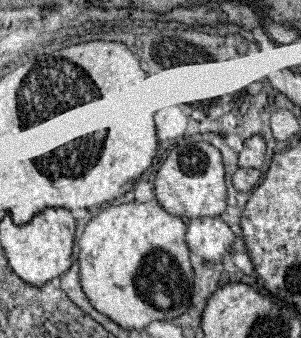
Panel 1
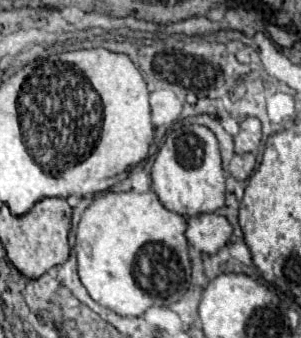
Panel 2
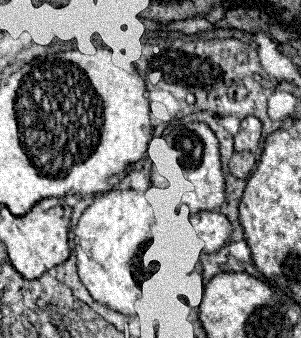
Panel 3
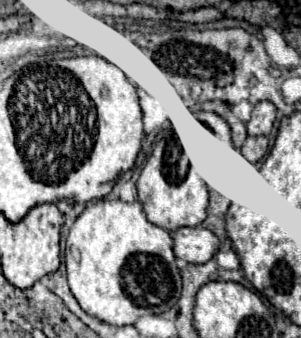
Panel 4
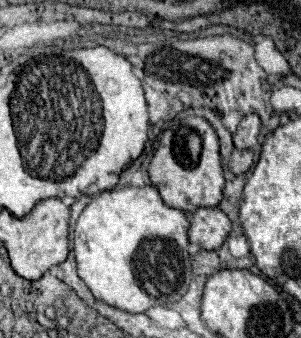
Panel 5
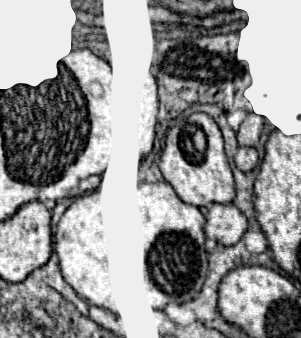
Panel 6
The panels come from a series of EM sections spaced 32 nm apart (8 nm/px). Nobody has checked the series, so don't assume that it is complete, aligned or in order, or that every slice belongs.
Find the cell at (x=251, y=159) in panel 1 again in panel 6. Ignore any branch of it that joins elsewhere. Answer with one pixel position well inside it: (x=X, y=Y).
(x=250, y=131)

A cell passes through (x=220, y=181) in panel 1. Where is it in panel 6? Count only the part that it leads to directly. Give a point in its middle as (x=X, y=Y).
(x=196, y=167)

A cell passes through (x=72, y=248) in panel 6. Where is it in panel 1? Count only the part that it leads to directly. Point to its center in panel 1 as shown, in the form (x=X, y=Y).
(x=135, y=266)

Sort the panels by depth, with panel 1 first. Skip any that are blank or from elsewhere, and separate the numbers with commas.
1, 2, 3, 4, 5, 6

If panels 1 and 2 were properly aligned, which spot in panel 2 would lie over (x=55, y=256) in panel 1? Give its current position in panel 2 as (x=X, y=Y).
(x=52, y=246)

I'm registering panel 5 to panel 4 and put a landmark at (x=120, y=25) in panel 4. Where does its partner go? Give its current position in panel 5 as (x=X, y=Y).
(x=111, y=34)

